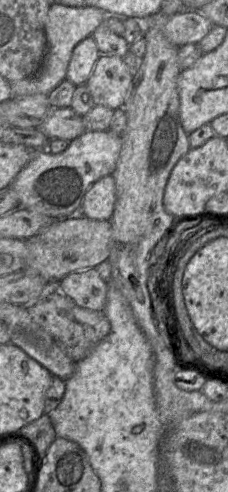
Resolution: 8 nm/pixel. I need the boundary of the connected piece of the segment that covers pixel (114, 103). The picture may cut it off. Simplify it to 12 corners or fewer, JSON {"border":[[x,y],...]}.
{"border":[[100,54],[86,85],[95,105],[123,108],[132,78]]}

